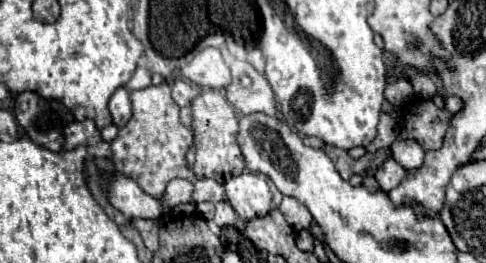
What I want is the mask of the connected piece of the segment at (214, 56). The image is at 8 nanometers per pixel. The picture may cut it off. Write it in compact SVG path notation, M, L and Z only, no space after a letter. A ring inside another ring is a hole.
M206 48L200 54L196 54L196 58L182 68L182 74L190 82L212 90L228 88L232 82L230 68L226 66L220 50L216 48Z

